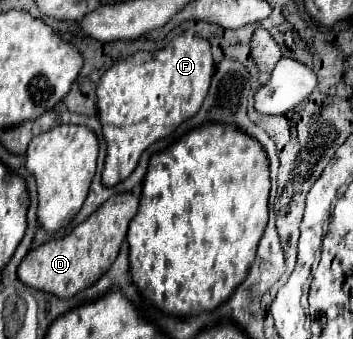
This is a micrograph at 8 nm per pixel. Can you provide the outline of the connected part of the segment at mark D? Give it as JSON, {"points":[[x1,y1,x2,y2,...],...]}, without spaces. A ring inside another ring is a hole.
{"points":[[133,193,113,195,69,235,31,249,17,269,19,281,61,299,69,299,75,293,91,287,115,261,137,207,139,197]]}

